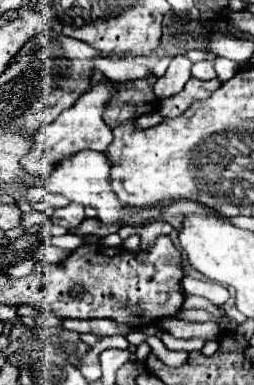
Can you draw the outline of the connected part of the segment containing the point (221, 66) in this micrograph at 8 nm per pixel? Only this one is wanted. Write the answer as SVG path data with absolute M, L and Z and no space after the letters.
M220 57L217 59L214 69L217 74L217 78L221 82L226 82L231 79L237 71L237 63L227 58Z

